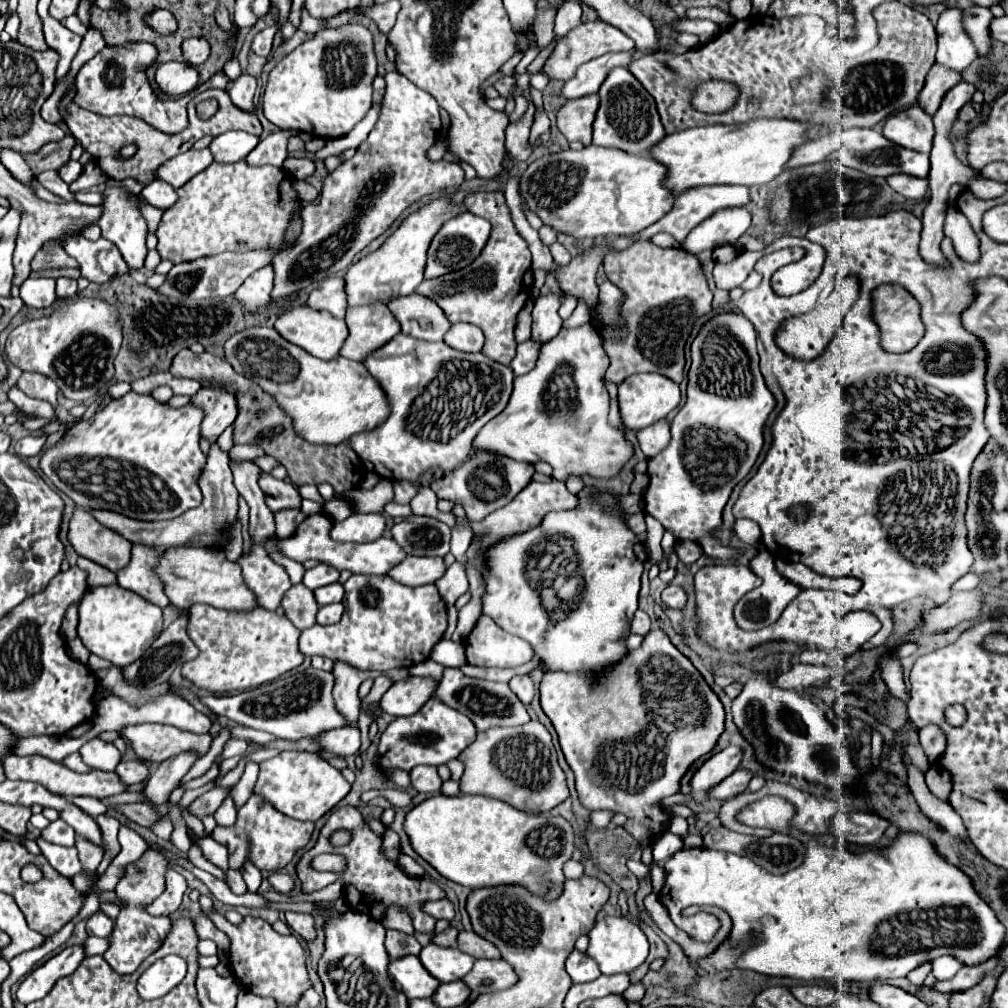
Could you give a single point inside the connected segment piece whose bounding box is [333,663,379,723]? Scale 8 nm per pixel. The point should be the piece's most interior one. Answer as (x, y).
(347, 679)

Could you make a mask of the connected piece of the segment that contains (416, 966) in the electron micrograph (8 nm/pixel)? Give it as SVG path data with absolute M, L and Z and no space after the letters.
M415 955L393 959L387 971L391 975L391 981L407 995L407 999L431 997L433 991L439 987L439 981L433 979L427 969L423 969L421 961Z

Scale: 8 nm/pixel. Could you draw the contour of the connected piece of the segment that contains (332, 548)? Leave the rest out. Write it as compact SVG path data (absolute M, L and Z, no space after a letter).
M315 513L307 519L303 519L303 523L295 529L295 535L287 537L287 539L279 539L279 551L283 551L283 555L287 555L293 561L307 561L307 559L315 559L319 563L331 565L337 571L351 571L351 573L365 573L365 575L385 575L391 567L395 567L397 563L401 563L407 553L403 551L403 547L399 547L399 543L395 543L395 539L391 537L381 537L377 541L371 543L335 543L331 539L331 527L333 521L329 521L327 513Z

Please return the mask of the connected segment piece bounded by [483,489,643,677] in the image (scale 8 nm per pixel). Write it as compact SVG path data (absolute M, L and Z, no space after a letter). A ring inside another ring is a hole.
M583 489L577 497L577 509L549 513L539 527L509 537L487 551L487 573L483 573L487 593L483 595L483 613L503 631L525 639L533 647L543 671L579 671L599 677L629 653L623 639L631 635L629 626L633 613L637 611L643 563L633 551L637 543L635 533L629 531L615 513L605 513L603 507L593 501L591 489ZM555 535L573 539L573 549L579 555L579 569L585 583L579 607L569 611L563 621L549 619L539 593L525 577L531 549L539 545L541 539Z

